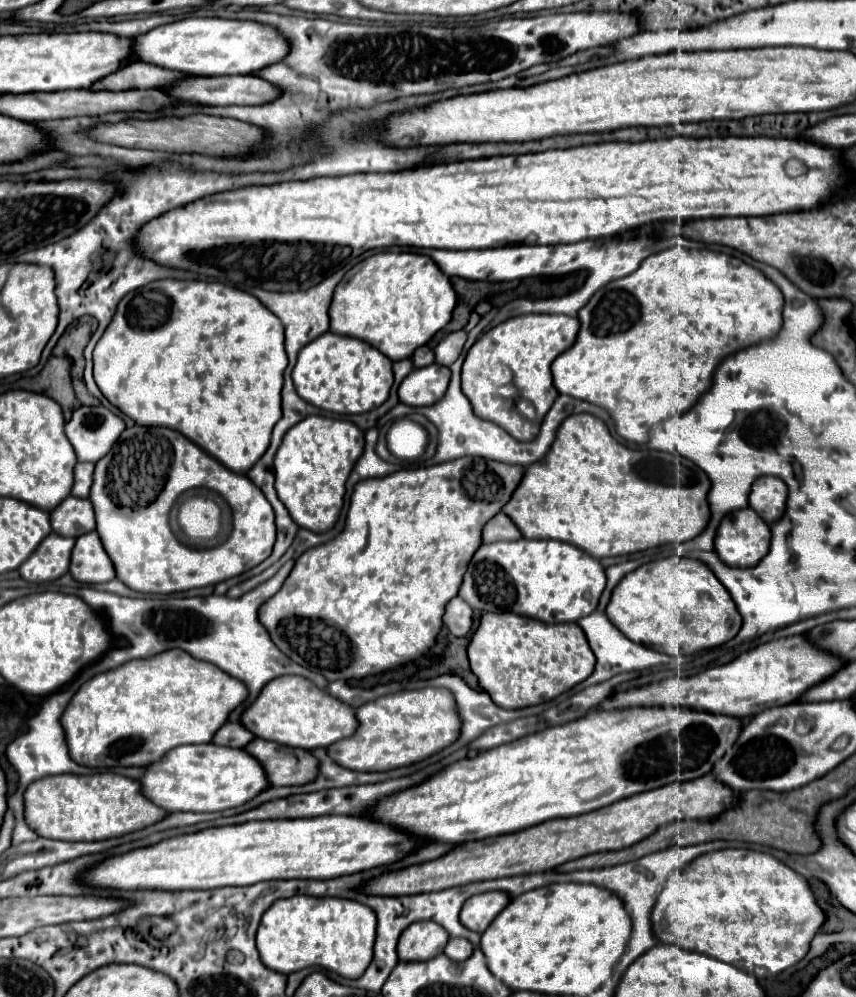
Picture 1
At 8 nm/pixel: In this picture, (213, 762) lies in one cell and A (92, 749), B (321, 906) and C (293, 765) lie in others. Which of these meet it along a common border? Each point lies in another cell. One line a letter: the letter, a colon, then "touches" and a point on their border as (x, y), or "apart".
A: touches (176, 747)
B: apart
C: touches (261, 763)

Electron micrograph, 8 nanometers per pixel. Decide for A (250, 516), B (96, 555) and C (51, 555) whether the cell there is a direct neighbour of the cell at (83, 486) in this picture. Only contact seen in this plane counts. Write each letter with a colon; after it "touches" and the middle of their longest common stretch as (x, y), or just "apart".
A: touches (92, 480)
B: apart
C: apart

